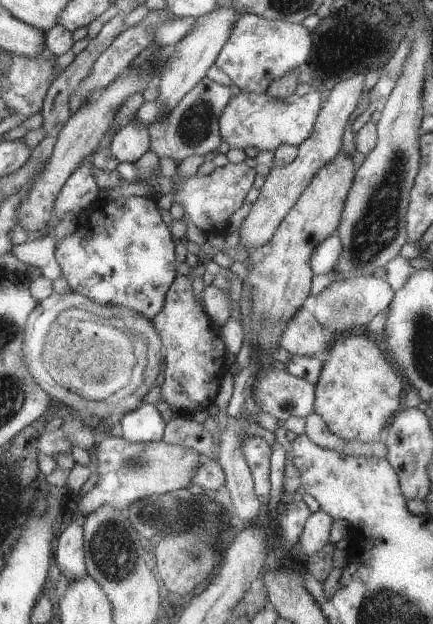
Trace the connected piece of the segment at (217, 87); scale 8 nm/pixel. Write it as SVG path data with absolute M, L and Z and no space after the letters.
M203 77L193 89L181 98L181 101L169 111L167 119L161 123L153 123L147 126L150 143L149 151L155 153L158 158L163 156L173 161L181 161L189 155L205 155L210 151L218 151L221 145L219 133L219 113L229 101L231 91L229 87L213 82Z

